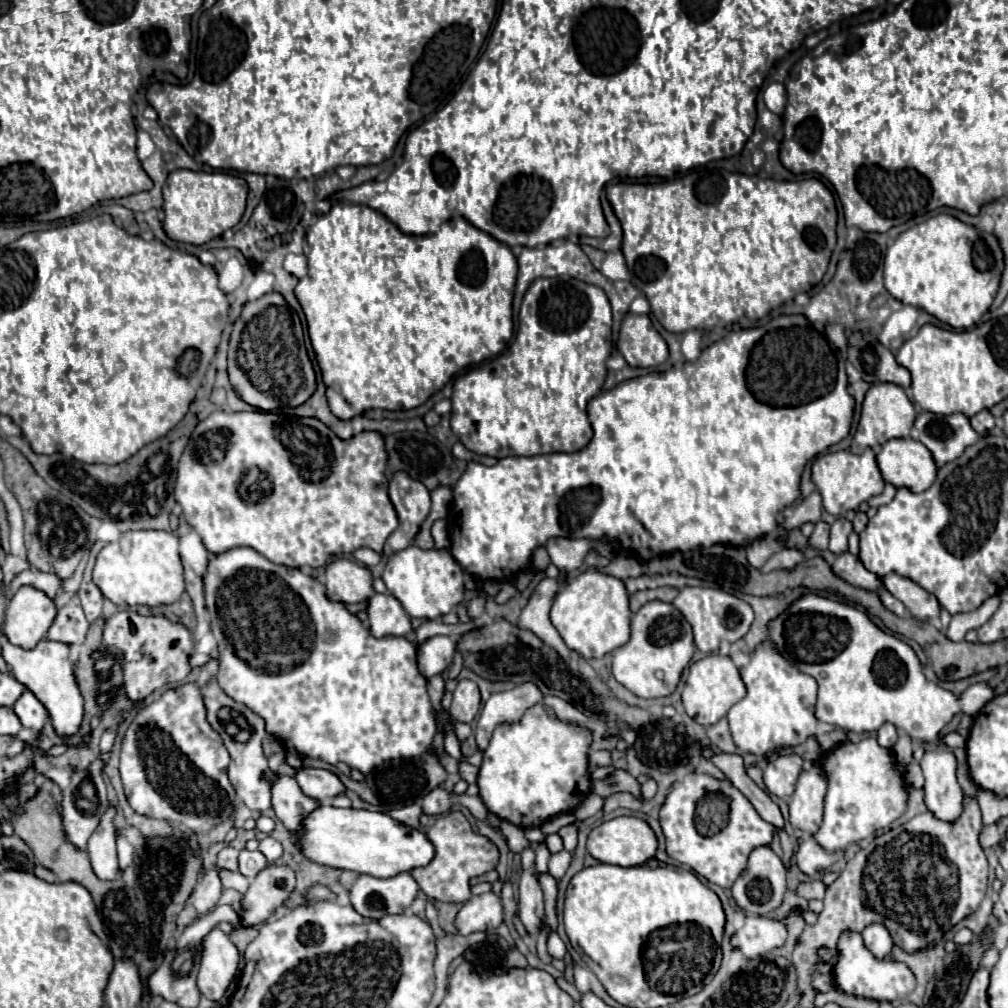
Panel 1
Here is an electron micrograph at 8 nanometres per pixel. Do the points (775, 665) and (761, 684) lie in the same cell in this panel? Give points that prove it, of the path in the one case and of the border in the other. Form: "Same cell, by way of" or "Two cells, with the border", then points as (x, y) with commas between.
Same cell, by way of (763, 672)

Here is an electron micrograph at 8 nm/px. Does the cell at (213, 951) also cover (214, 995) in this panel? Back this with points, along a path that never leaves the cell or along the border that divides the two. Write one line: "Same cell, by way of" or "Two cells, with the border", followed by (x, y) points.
Same cell, by way of (221, 973)

